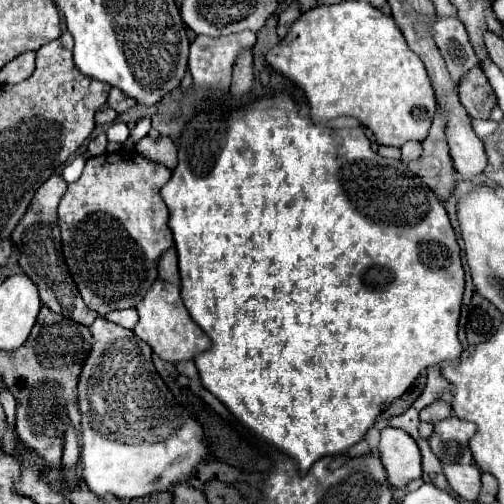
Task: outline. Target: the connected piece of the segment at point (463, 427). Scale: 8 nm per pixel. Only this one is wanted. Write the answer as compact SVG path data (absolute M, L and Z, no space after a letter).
M449 417L435 425L435 433L429 437L429 445L437 459L447 463L473 463L473 453L469 449L469 439L477 433L477 425L459 417Z

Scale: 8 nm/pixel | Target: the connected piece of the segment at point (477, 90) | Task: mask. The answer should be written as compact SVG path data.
M475 67L467 79L463 79L459 85L459 99L467 115L475 119L489 119L491 109L497 105L497 97L481 67Z

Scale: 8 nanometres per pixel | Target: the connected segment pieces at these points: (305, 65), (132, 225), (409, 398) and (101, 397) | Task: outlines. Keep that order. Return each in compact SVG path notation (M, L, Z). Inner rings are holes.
M343 1L301 13L287 37L267 53L267 63L305 91L315 123L343 115L357 117L373 131L379 145L393 147L401 147L407 141L423 141L429 133L437 103L427 69L407 47L407 41L392 16L384 15L367 1Z
M121 149L91 157L85 163L83 175L69 185L59 203L59 227L63 239L63 257L75 279L85 305L99 315L117 309L137 307L147 295L149 287L157 281L157 263L161 255L173 247L173 235L167 227L167 207L159 197L159 189L169 181L171 171L155 161L141 157L135 151Z
M419 375L419 377L415 379L415 383L411 385L411 389L409 389L405 395L401 395L399 399L395 399L381 415L387 417L387 419L391 419L391 417L401 415L403 411L407 411L407 409L415 403L415 399L421 395L421 391L423 391L423 387L425 387L425 381L427 381L427 377L425 377L425 375Z
M97 317L95 323L91 325L91 333L93 333L93 349L91 349L91 355L87 357L87 363L85 363L85 367L83 367L83 371L81 371L81 379L79 379L79 411L81 411L81 435L83 435L83 441L81 441L81 461L83 461L81 477L83 477L83 481L89 485L89 489L91 489L95 495L103 497L103 495L111 493L111 495L115 495L115 497L119 497L119 499L145 497L145 495L149 495L149 493L167 491L167 489L171 489L173 485L183 483L185 477L187 477L187 473L185 473L185 467L187 467L185 463L187 463L187 461L183 461L183 459L189 459L189 457L191 457L191 475L193 475L195 467L197 467L201 461L205 461L207 455L209 455L209 443L207 443L207 439L205 439L205 433L203 433L201 423L199 423L191 413L189 413L189 417L187 417L185 409L173 401L173 395L171 395L169 387L165 385L165 381L163 381L163 379L159 377L159 373L155 371L155 365L153 365L153 361L151 361L151 347L149 347L147 343L139 341L139 337L137 337L131 329L125 329L125 327L117 325L117 323L111 323L111 321L107 321L107 319L103 319L103 317Z

